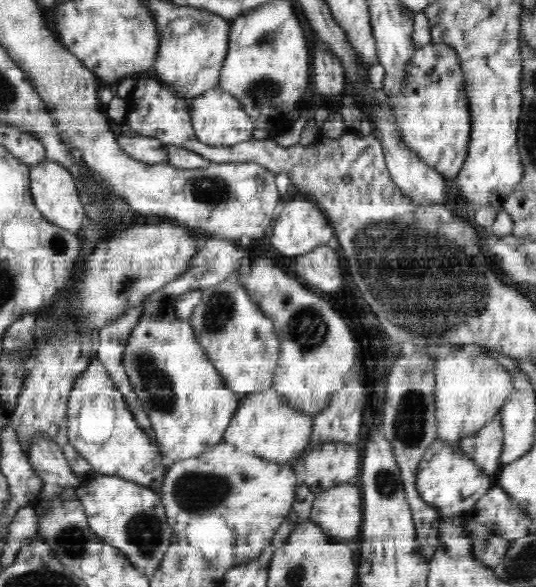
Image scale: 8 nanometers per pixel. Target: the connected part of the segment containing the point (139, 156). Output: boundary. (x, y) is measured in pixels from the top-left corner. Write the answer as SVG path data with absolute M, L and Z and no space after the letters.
M118 133L117 142L131 158L147 164L165 163L167 149L156 138L137 134L123 135Z

